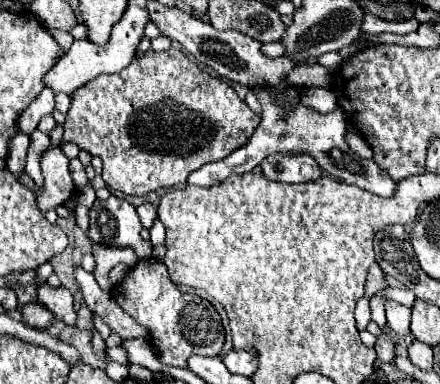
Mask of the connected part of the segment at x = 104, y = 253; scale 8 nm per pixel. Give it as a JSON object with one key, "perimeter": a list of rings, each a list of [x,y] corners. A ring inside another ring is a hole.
{"perimeter":[[[92,243],[92,255],[96,257],[94,277],[104,291],[112,289],[112,283],[108,281],[108,273],[114,265],[124,263],[124,265],[132,267],[138,261],[136,253],[132,253],[132,247],[104,247],[100,243]]]}

